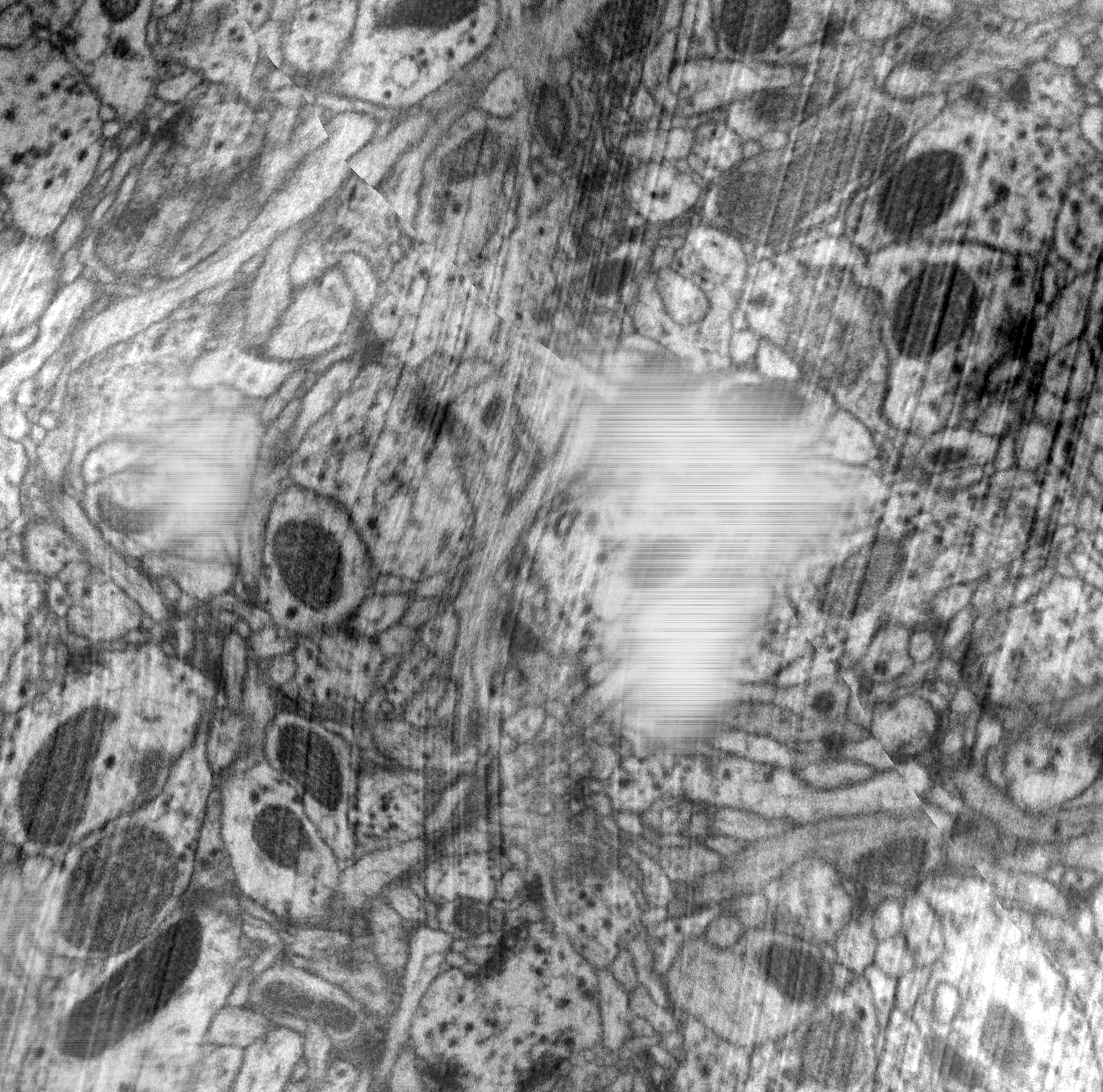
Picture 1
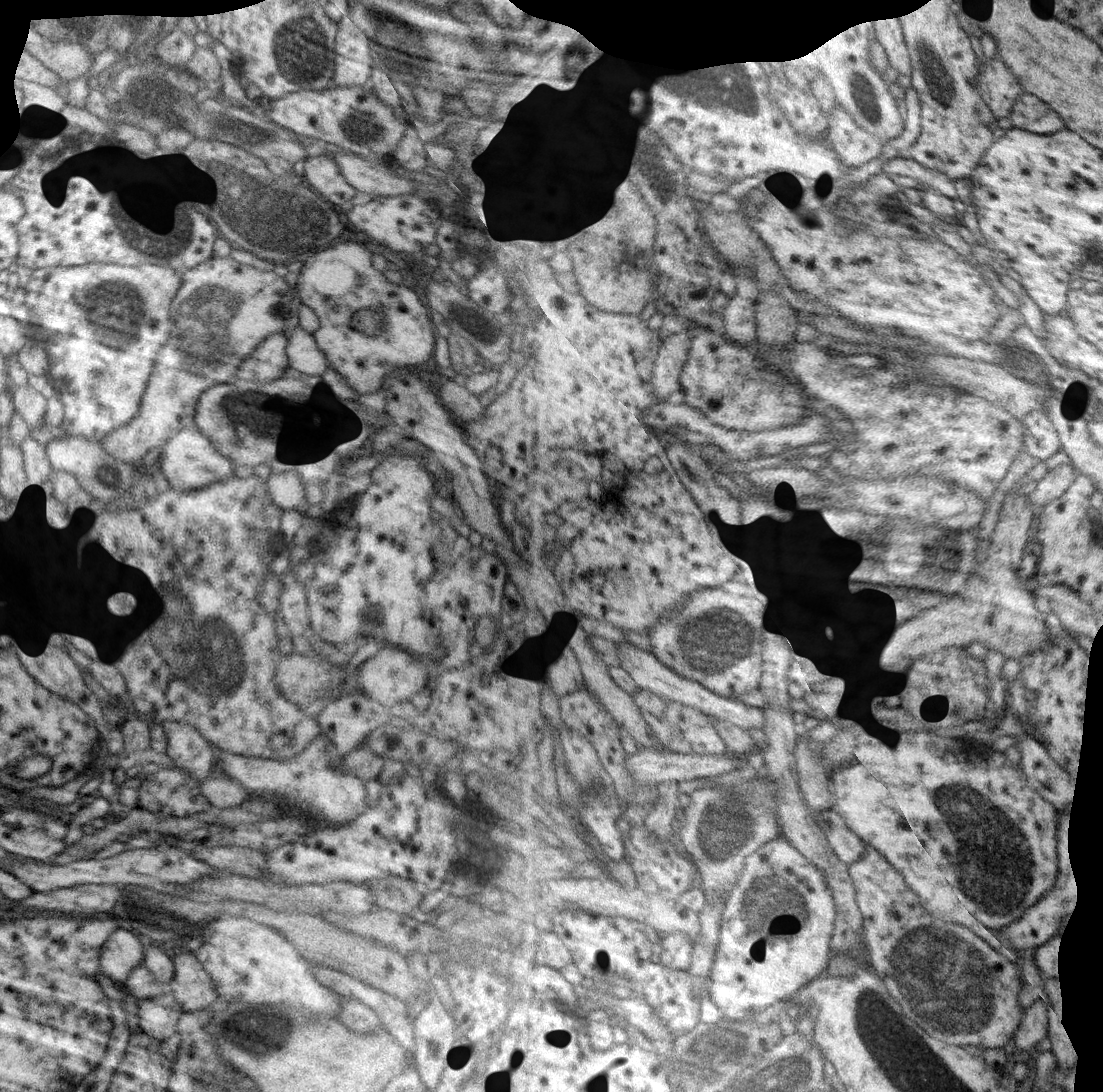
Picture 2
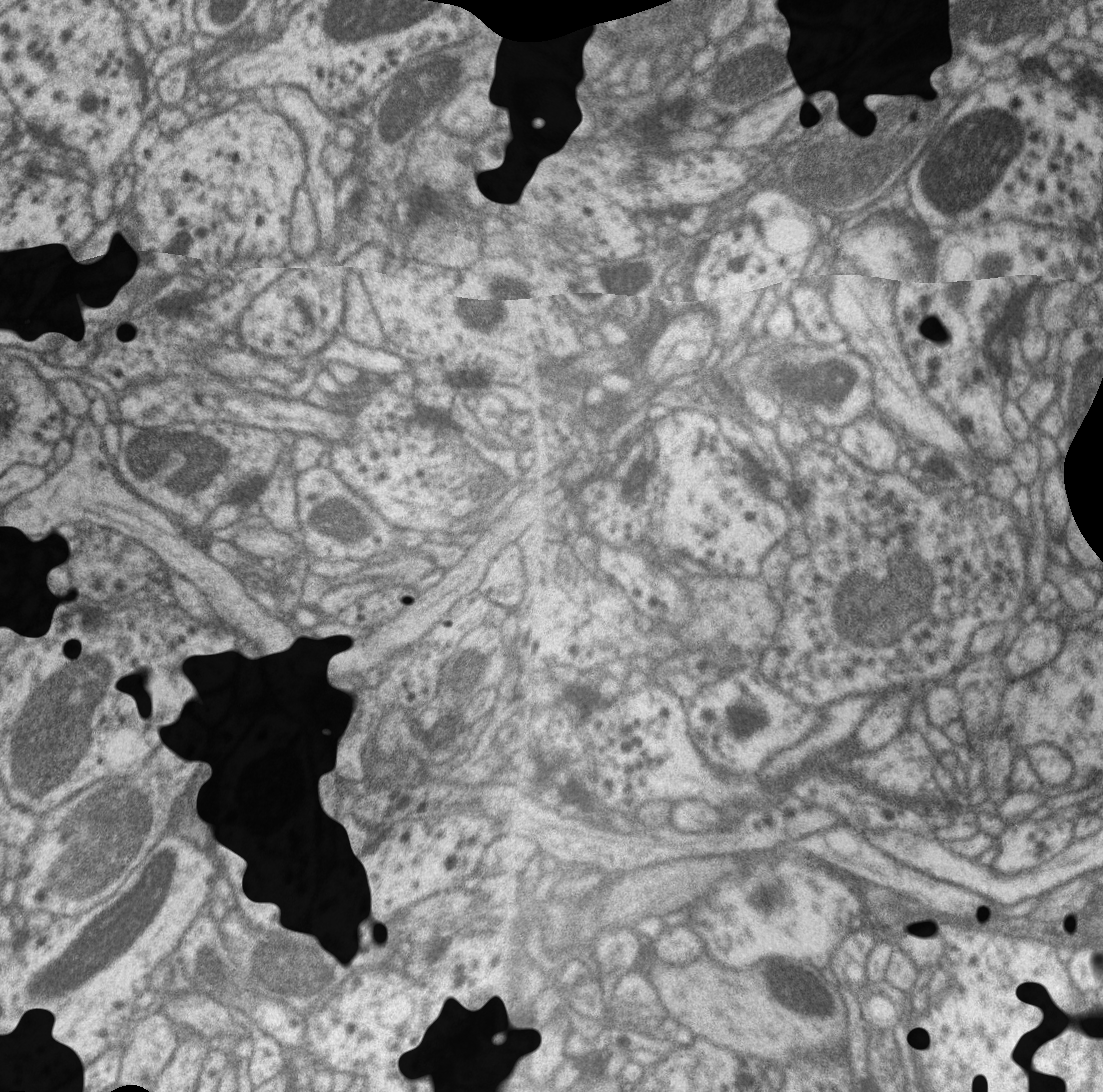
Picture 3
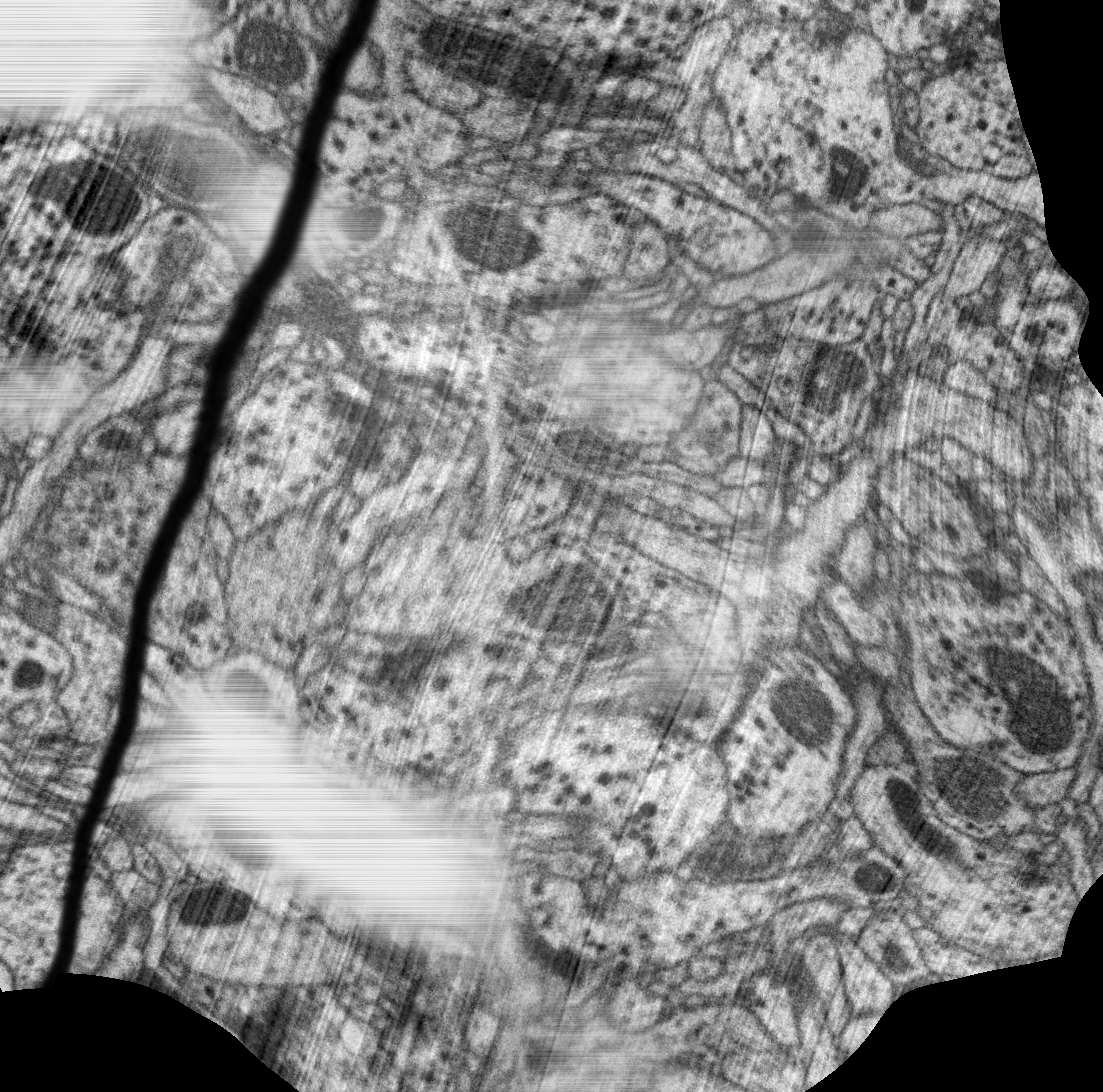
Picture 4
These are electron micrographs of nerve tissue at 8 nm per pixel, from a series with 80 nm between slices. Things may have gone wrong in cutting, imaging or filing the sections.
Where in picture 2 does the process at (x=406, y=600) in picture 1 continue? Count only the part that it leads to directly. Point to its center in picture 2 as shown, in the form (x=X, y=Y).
(x=648, y=673)

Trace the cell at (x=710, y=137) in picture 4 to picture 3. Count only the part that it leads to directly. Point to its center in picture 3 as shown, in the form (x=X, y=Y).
(x=302, y=230)

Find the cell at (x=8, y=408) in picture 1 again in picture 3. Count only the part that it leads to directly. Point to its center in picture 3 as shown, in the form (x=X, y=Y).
(x=69, y=394)

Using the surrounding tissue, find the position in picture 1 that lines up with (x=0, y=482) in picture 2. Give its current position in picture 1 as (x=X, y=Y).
(x=1045, y=469)

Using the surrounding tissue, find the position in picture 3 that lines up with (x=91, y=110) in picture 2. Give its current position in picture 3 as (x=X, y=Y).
(x=1059, y=31)

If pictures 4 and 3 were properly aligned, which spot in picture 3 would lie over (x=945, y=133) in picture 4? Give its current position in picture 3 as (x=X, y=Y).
(x=65, y=231)

